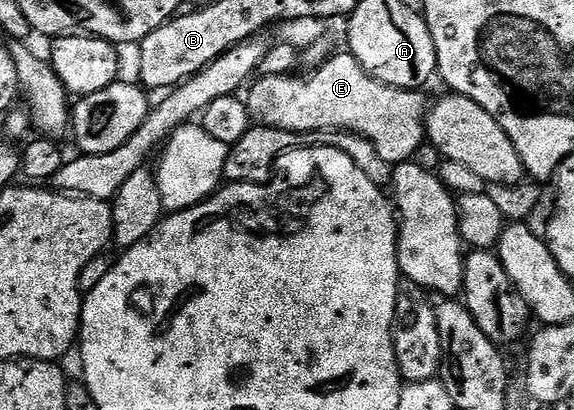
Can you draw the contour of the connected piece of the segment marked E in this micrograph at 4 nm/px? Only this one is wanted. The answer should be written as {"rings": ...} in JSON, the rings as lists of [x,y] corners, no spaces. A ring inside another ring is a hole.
{"rings":[[[349,53],[331,54],[322,66],[306,73],[310,75],[298,74],[258,77],[249,84],[244,102],[251,120],[257,126],[285,131],[351,131],[372,141],[380,157],[384,157],[384,161],[388,161],[391,165],[413,160],[416,149],[420,149],[420,145],[426,139],[428,99],[426,103],[421,90],[409,91],[381,83],[379,79],[367,73],[360,65],[360,61],[356,61],[356,57]]]}

